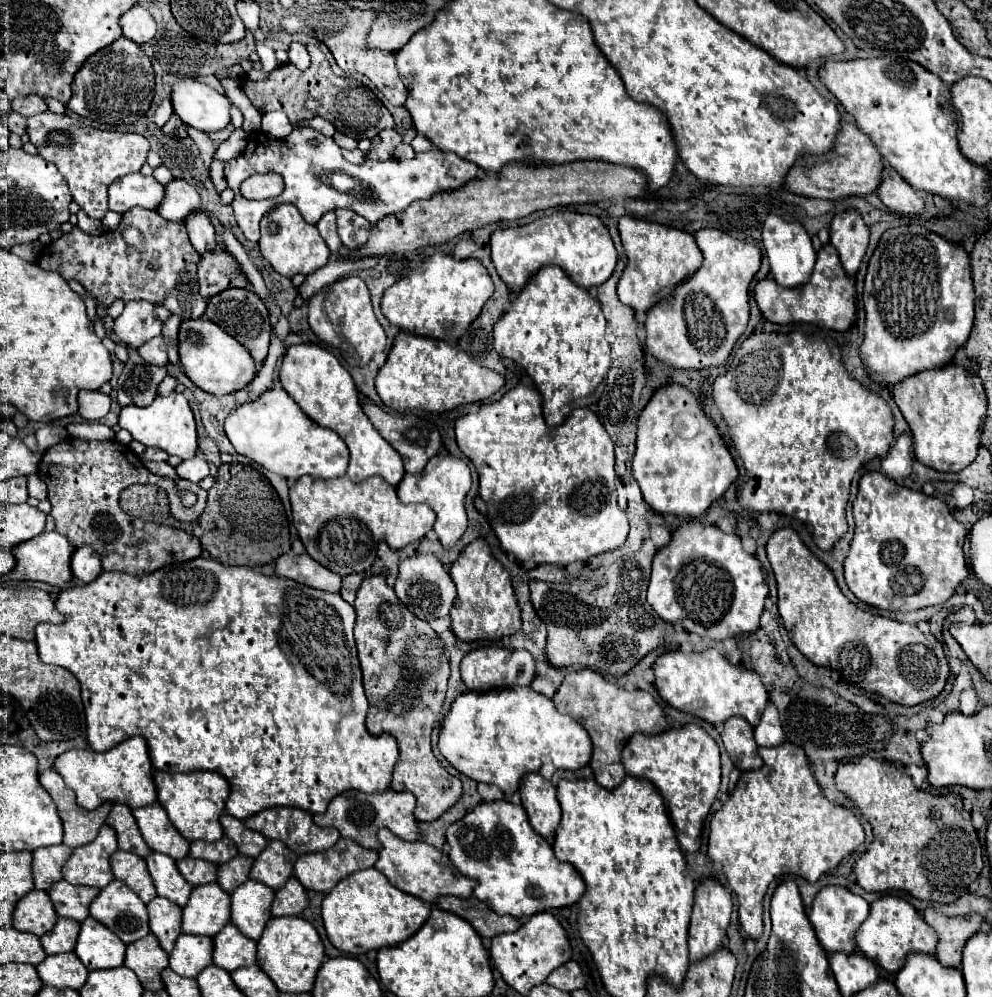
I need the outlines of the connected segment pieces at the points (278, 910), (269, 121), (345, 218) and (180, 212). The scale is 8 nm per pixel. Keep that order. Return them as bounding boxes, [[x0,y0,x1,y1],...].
[[272,877,308,917],[262,111,292,139],[336,209,372,253],[158,179,202,221]]

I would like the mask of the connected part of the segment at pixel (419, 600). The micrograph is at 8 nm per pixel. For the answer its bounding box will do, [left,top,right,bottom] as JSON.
[394,555,456,621]

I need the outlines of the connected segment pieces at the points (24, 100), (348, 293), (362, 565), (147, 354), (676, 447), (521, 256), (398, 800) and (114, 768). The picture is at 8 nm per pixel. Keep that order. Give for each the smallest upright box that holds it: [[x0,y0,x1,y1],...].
[[12,95,46,117],[308,277,386,367],[290,475,436,577],[138,335,168,365],[632,385,738,519],[490,211,618,291],[314,789,418,849],[54,737,156,811]]

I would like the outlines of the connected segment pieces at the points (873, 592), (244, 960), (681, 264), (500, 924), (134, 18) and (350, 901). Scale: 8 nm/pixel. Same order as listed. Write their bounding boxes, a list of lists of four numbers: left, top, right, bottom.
[[844,473,968,611],[214,923,256,973],[618,217,702,311],[436,897,520,939],[120,5,156,45],[322,867,432,955]]

